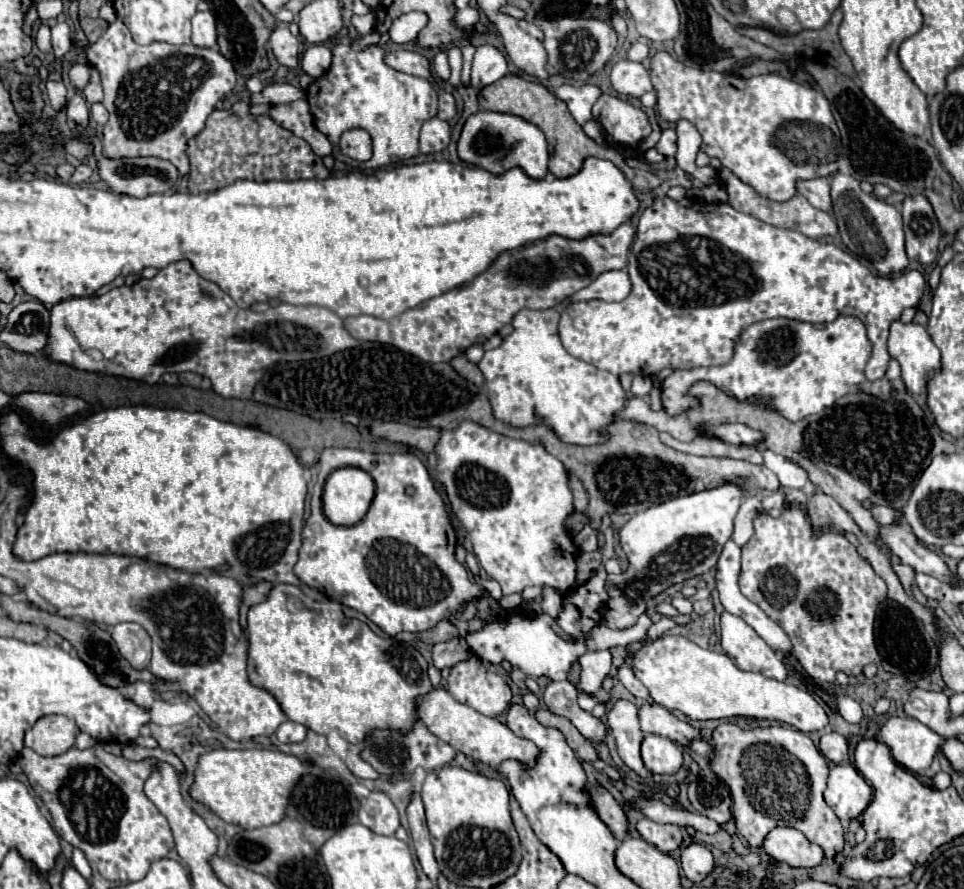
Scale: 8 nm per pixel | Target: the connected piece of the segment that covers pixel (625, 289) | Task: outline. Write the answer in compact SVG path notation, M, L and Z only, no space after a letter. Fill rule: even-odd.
M610 270L600 274L590 286L572 294L572 302L580 300L604 300L620 302L630 294L630 278L626 270Z

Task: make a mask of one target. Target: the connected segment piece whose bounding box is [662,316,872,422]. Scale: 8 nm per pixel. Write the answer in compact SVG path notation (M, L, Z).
M838 316L828 326L788 318L762 320L742 332L734 358L726 366L674 370L662 382L662 404L668 414L686 410L686 406L690 406L686 390L698 380L708 380L738 400L758 396L774 412L786 414L786 420L798 422L810 414L822 412L862 384L866 380L864 366L870 354L872 342L866 336L866 326L856 316Z

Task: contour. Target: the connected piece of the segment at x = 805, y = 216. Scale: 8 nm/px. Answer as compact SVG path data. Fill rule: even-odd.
M720 168L718 170L720 180L726 184L728 190L728 204L734 206L738 212L750 214L762 222L768 222L776 228L788 228L788 230L796 230L808 238L820 238L820 236L836 236L838 234L838 226L834 222L834 218L822 210L816 210L804 196L794 196L788 202L770 202L768 198L762 198L754 192L754 188L746 186L744 182L740 182L738 178L734 178L734 174L730 174L730 170Z

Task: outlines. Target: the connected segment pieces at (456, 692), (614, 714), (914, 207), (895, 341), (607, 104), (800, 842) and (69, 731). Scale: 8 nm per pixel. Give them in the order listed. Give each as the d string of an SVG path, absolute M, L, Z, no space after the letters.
M478 656L458 662L450 668L448 692L462 704L478 710L484 716L496 718L510 706L510 686L506 680L490 672Z
M616 700L606 714L608 730L616 738L618 756L624 760L628 768L632 768L640 776L648 776L646 766L642 766L642 758L638 754L638 746L644 738L638 726L638 708L628 700Z
M924 194L906 196L902 202L902 218L908 258L922 264L932 264L938 254L942 232L928 198Z
M894 320L890 326L890 336L888 336L888 352L892 358L896 358L902 366L902 380L906 388L912 394L924 394L926 392L926 382L940 370L940 350L928 336L926 328L920 324L902 324L900 320Z
M608 94L598 98L592 108L592 116L602 124L608 142L622 144L626 148L636 148L636 144L652 132L642 108Z
M790 828L772 830L762 848L772 860L792 868L814 868L824 860L820 846L814 846L802 832Z
M42 716L28 732L26 746L40 756L58 756L74 746L78 726L66 716Z

